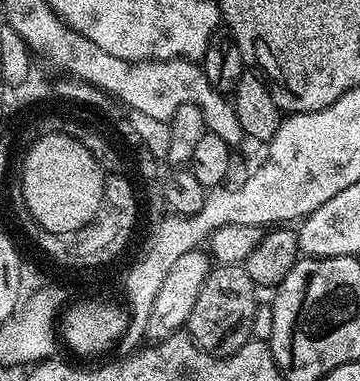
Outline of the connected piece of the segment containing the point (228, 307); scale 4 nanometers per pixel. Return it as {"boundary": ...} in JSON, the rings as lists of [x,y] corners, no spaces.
{"boundary":[[[214,266],[203,281],[203,289],[199,289],[199,297],[195,297],[195,305],[191,305],[187,324],[189,338],[209,355],[234,355],[251,338],[252,319],[259,306],[257,294],[258,288],[247,277],[244,266]]]}

